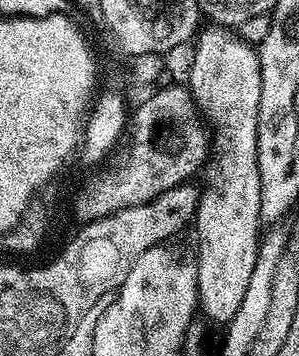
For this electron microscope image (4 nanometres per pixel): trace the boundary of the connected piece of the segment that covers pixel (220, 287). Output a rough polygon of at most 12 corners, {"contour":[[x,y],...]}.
{"contour":[[202,27],[187,87],[211,125],[197,299],[235,318],[263,225],[261,58]]}

